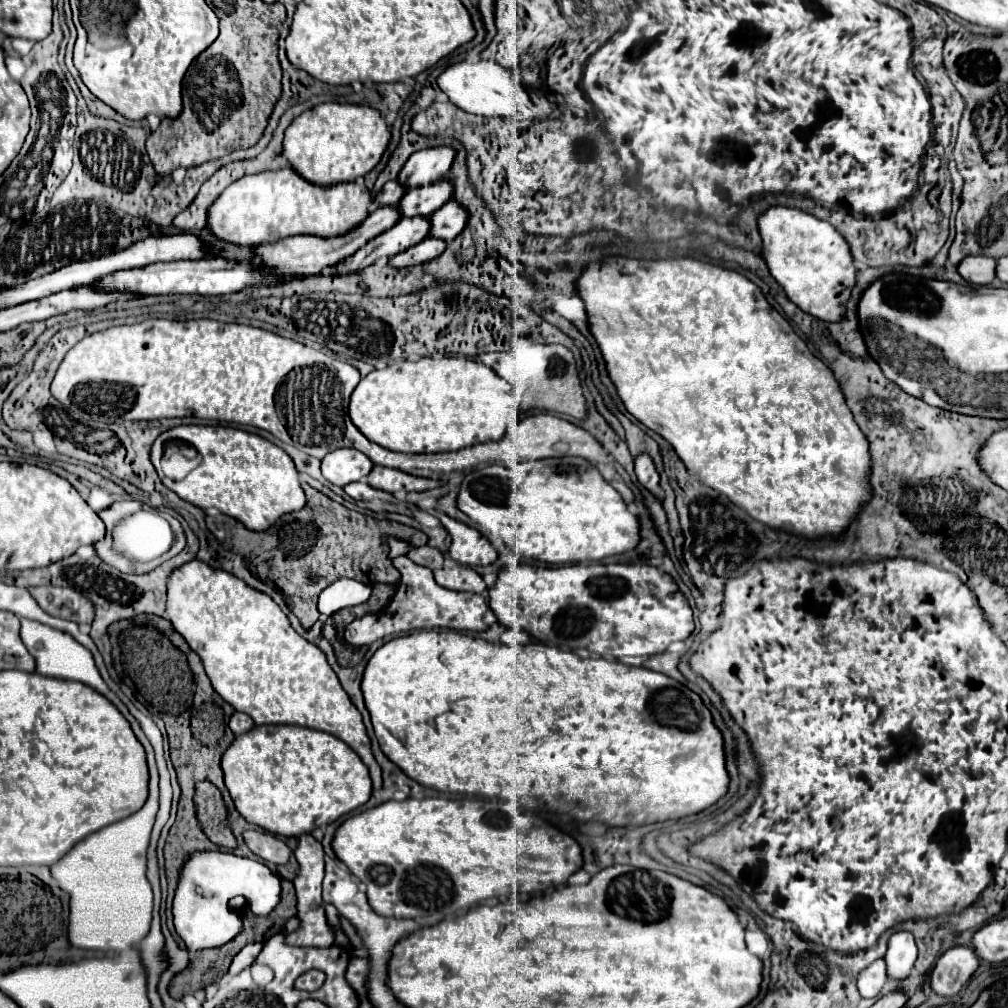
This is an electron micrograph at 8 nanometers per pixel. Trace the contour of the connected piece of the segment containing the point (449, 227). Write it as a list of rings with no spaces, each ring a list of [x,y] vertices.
[[[450,199],[430,217],[430,223],[430,237],[440,237],[450,243],[468,223],[468,211],[460,203],[456,203],[456,199]]]

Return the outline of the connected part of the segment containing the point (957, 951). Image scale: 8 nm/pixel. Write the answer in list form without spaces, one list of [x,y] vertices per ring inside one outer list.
[[[952,947],[948,949],[938,961],[932,973],[936,973],[940,979],[932,979],[930,975],[930,987],[936,995],[952,999],[960,993],[960,989],[966,985],[966,981],[972,977],[972,973],[978,969],[980,961],[972,947]]]

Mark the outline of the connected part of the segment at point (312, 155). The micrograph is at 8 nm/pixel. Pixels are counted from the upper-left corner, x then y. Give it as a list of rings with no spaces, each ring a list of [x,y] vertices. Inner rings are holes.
[[[322,103],[290,123],[282,141],[282,157],[300,177],[316,185],[336,185],[372,171],[386,151],[388,141],[390,131],[380,111],[364,105]]]

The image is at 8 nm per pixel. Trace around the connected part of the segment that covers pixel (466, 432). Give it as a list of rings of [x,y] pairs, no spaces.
[[[424,357],[420,361],[402,361],[368,373],[358,383],[358,387],[350,397],[348,415],[352,423],[358,427],[358,431],[366,439],[378,443],[380,447],[398,453],[402,451],[442,453],[442,451],[464,449],[468,445],[476,445],[484,441],[498,441],[504,435],[506,427],[516,421],[520,399],[522,397],[512,389],[508,381],[498,377],[492,369],[488,369],[482,363],[460,359],[460,357],[444,357],[444,359]]]

